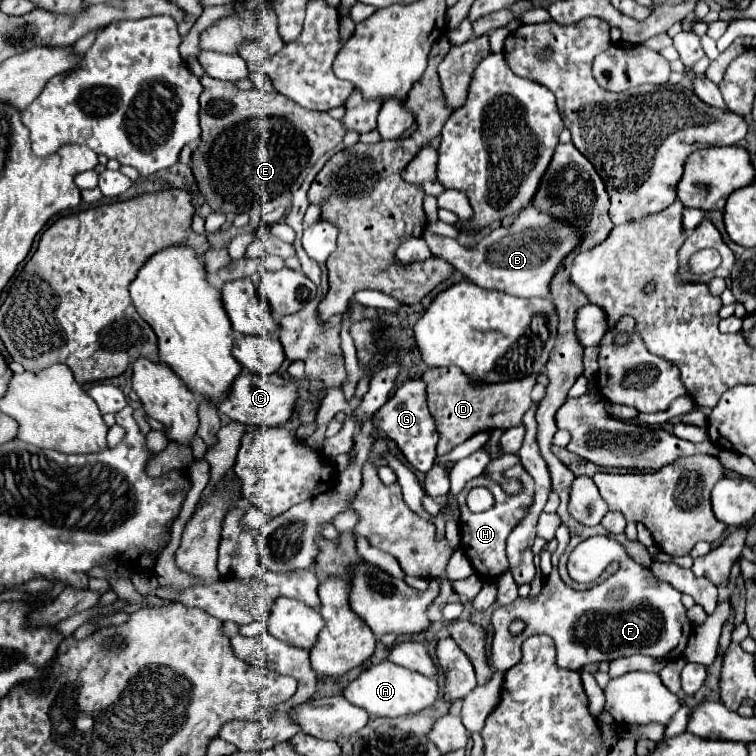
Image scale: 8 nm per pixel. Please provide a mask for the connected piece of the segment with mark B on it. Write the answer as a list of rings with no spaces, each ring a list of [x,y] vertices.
[[[524,208],[510,226],[498,226],[476,248],[464,248],[452,238],[442,238],[426,230],[426,242],[434,256],[444,258],[458,268],[468,280],[482,288],[502,290],[514,296],[550,296],[550,280],[560,268],[562,260],[576,250],[584,240],[584,230],[574,228],[538,208]]]

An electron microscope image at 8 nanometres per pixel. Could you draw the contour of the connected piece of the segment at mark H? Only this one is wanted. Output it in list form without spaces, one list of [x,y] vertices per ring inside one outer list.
[[[516,464],[512,468],[508,468],[504,472],[504,476],[514,476],[514,478],[520,478],[522,484],[524,484],[524,492],[522,494],[516,494],[516,496],[508,496],[502,492],[500,484],[490,480],[486,476],[486,472],[482,472],[480,476],[472,478],[470,484],[474,486],[486,486],[490,488],[490,492],[494,494],[496,498],[496,504],[494,508],[482,512],[482,514],[472,514],[466,506],[466,488],[462,488],[462,492],[458,494],[458,508],[460,508],[460,526],[462,526],[462,550],[464,554],[468,556],[468,560],[472,562],[474,570],[480,572],[484,578],[498,578],[502,572],[508,570],[508,558],[506,558],[506,538],[510,536],[510,532],[516,528],[516,524],[522,522],[522,516],[526,516],[526,508],[530,508],[530,500],[534,500],[534,480],[532,476],[522,468],[522,464]]]

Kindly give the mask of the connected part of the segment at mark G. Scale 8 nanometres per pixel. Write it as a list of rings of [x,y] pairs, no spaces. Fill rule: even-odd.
[[[408,380],[404,382],[394,396],[370,418],[376,430],[382,430],[388,438],[392,438],[398,448],[404,452],[408,464],[414,470],[428,472],[436,460],[436,444],[438,444],[438,430],[430,410],[426,406],[426,384],[422,380]]]

